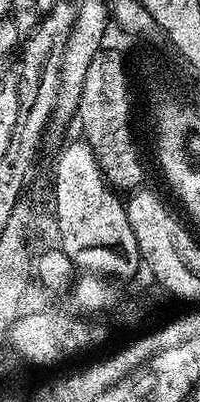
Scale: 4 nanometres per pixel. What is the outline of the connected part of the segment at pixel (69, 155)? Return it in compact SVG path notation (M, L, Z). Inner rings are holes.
M76 138L72 144L67 144L60 150L59 157L55 160L55 196L53 192L57 244L69 254L76 269L98 272L108 278L120 278L119 276L131 276L141 268L137 237L133 234L133 226L129 226L126 203L121 196L119 200L119 196L120 193L104 178L101 166L86 140Z

